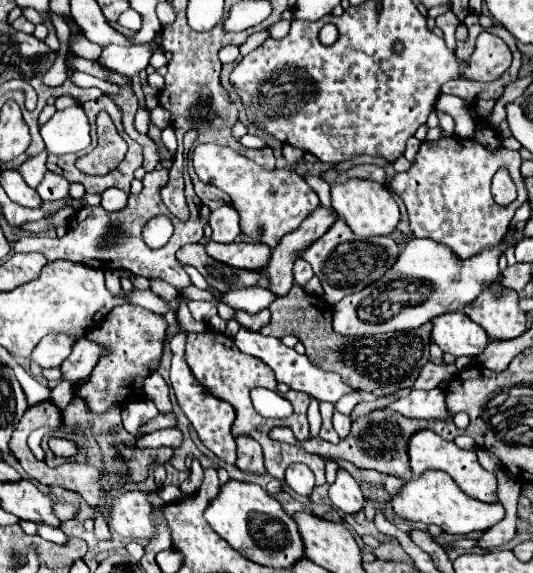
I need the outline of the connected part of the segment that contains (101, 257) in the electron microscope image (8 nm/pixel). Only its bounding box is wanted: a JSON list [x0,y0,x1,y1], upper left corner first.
[17,167,209,293]

